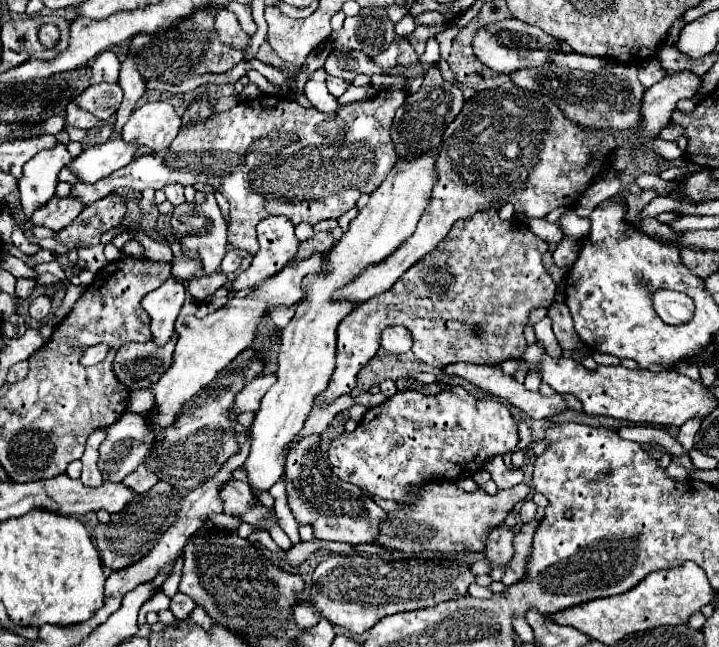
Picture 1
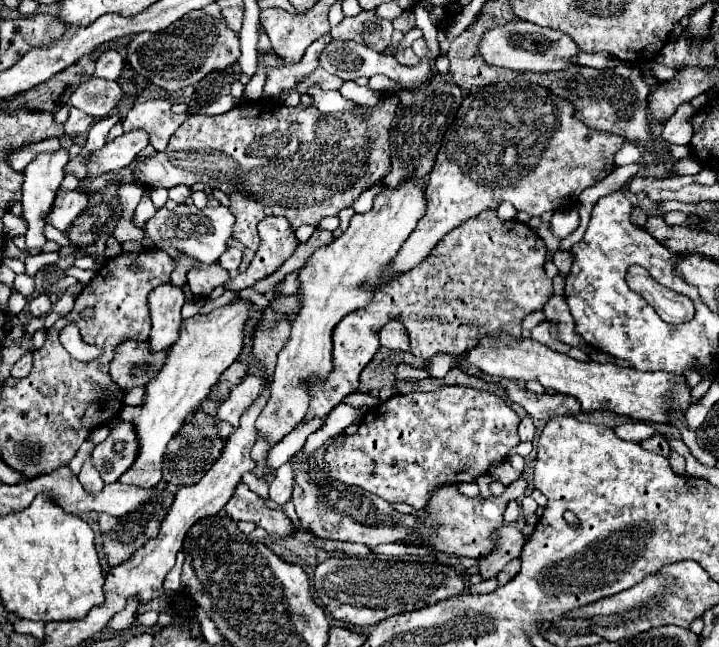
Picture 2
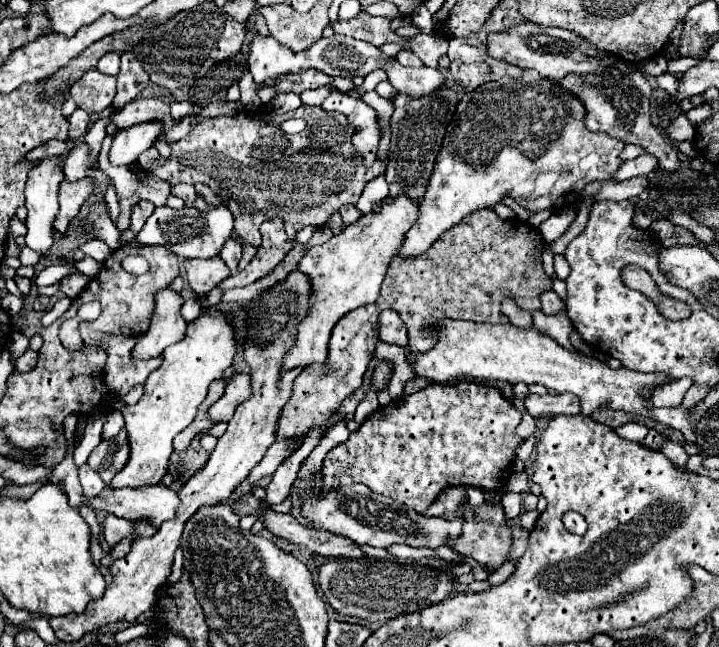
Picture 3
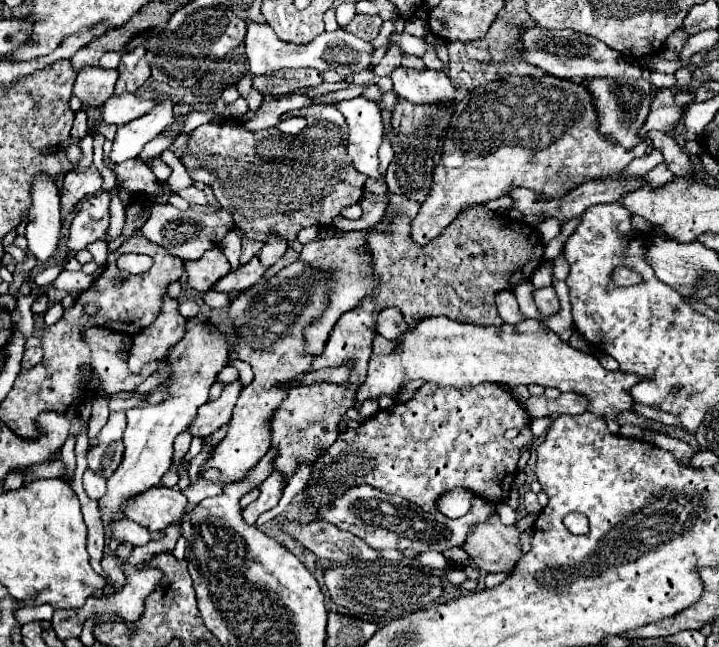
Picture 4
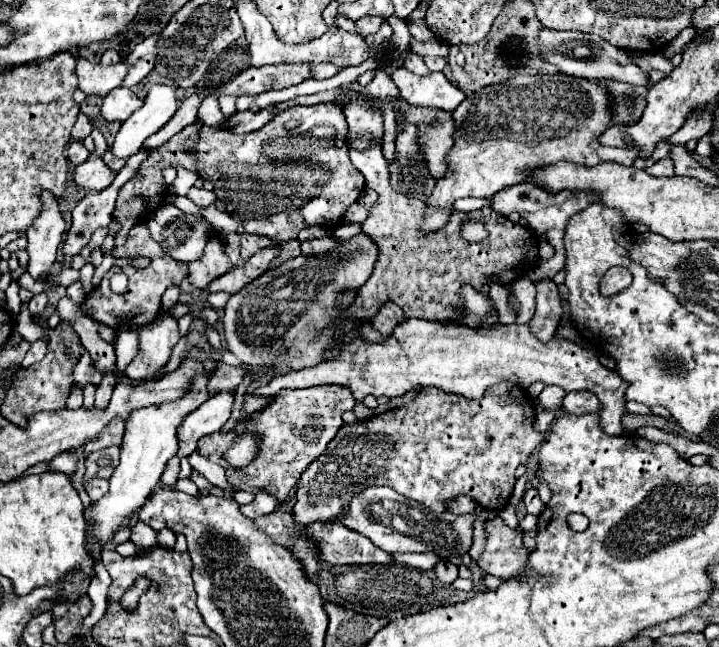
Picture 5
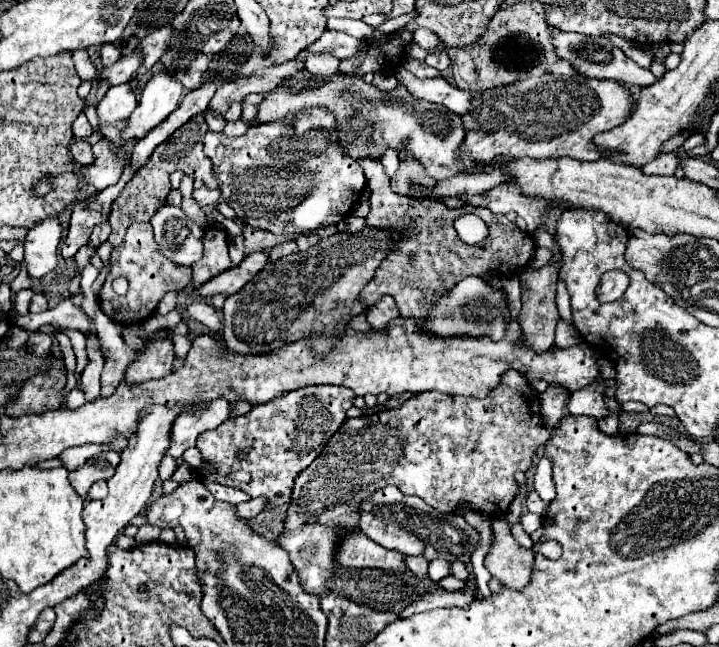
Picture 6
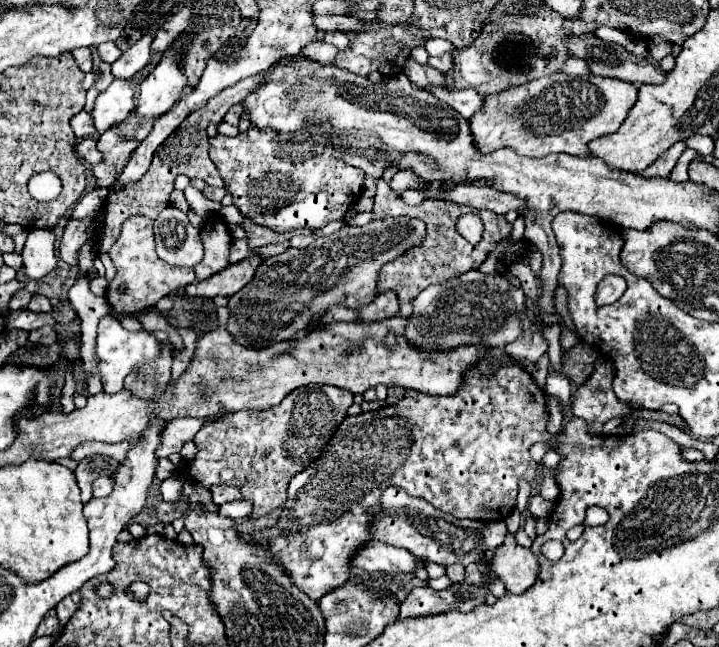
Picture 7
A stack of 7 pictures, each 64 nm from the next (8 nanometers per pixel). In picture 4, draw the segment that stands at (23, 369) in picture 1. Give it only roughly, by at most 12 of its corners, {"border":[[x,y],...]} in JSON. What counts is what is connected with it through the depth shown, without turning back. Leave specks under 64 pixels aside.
{"border":[[26,348],[20,366],[32,368],[42,360],[42,348]]}

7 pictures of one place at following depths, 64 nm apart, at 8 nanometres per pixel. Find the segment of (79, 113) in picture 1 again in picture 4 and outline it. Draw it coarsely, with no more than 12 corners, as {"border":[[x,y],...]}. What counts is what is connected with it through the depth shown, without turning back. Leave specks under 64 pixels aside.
{"border":[[84,110],[74,114],[72,138],[82,140],[90,134],[88,116]]}

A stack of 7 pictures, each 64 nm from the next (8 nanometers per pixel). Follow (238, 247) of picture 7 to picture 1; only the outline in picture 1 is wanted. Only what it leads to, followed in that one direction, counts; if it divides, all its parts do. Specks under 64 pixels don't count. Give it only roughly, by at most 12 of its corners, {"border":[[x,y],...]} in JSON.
{"border":[[228,250],[220,270],[234,274],[240,266],[240,254]]}

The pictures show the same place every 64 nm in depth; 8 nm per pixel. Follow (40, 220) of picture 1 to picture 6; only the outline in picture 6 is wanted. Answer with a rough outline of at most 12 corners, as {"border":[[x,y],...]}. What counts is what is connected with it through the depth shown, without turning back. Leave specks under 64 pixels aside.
{"border":[[110,142],[94,144],[94,162],[80,168],[96,190],[116,184],[126,162]]}

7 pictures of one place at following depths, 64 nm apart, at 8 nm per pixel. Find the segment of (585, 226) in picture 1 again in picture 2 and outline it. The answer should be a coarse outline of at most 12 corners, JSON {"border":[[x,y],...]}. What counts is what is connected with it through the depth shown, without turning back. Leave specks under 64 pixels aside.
{"border":[[560,210],[550,220],[560,238],[572,234],[580,224],[578,210]]}

